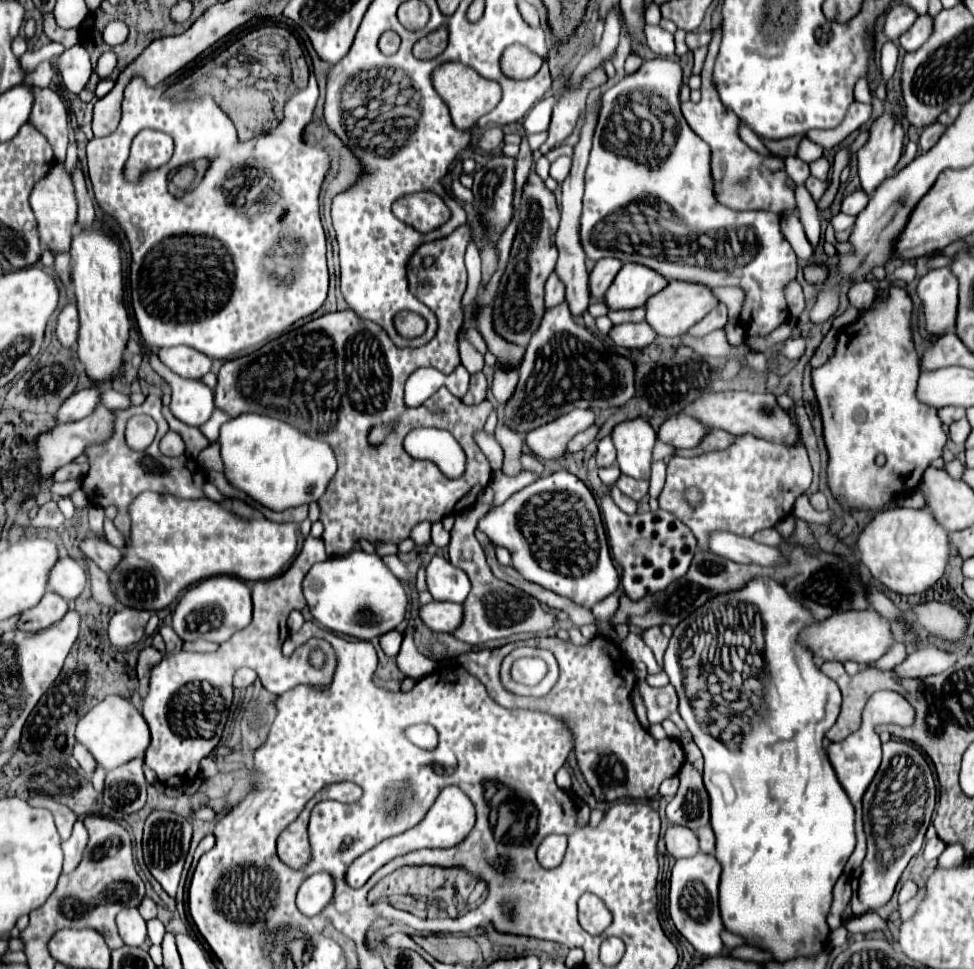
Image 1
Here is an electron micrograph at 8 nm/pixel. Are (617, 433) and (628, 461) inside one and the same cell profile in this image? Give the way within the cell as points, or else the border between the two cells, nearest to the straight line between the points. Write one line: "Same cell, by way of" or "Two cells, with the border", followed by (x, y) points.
Same cell, by way of (630, 438), (630, 460)

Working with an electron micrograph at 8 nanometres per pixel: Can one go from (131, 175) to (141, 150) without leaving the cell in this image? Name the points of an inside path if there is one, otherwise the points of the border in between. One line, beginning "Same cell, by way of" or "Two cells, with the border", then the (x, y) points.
Same cell, by way of (134, 163)

